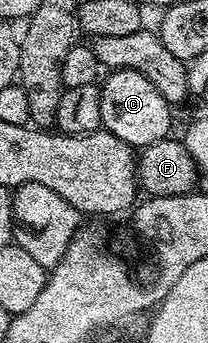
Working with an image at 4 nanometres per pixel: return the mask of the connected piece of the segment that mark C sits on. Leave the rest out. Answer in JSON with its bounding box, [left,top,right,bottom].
[99,69,172,147]

